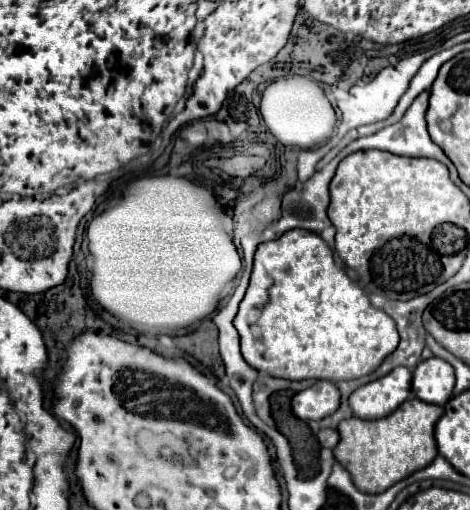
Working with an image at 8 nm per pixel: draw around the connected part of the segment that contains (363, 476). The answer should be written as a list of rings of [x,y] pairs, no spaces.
[[[416,397],[406,399],[394,413],[376,421],[362,421],[350,417],[340,421],[338,433],[340,441],[334,447],[334,459],[350,471],[354,485],[364,493],[380,493],[398,483],[400,479],[412,475],[414,471],[430,465],[438,455],[434,441],[434,425],[444,409],[440,405],[424,403]]]

